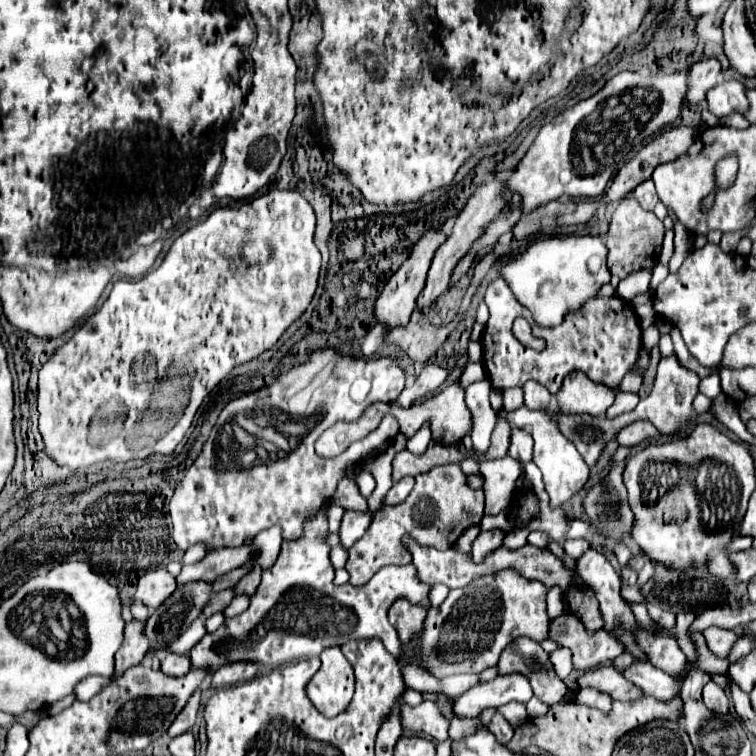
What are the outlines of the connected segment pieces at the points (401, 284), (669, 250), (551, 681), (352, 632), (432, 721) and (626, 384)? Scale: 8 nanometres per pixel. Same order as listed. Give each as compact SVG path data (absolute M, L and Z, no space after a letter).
M430 229L430 231L416 243L416 247L412 249L408 261L390 277L390 281L388 281L386 287L384 287L384 291L382 291L380 297L376 299L376 303L374 303L374 321L376 321L376 323L386 325L388 331L392 331L394 327L404 327L404 325L408 325L410 315L412 315L412 311L414 311L414 307L416 307L416 299L418 299L418 295L420 295L422 289L424 289L426 273L428 273L428 269L430 269L432 257L434 257L434 253L436 253L436 249L438 249L438 247L432 247L432 243L438 243L438 245L440 245L442 241L444 241L444 235L440 233L440 229Z
M668 229L665 232L662 249L660 251L660 263L662 265L668 265L672 253L674 253L674 230Z
M514 639L498 659L498 675L522 673L528 677L534 695L548 705L560 703L568 695L568 687L558 679L550 655L532 639Z
M322 507L318 515L306 521L302 539L282 543L276 563L262 573L262 583L250 599L250 607L232 619L224 619L216 633L206 633L192 647L192 665L210 671L236 661L282 665L292 659L320 655L326 647L344 645L346 641L360 637L378 637L388 653L398 655L402 643L388 621L388 607L400 597L414 604L425 602L430 585L418 579L418 571L410 563L386 565L360 587L336 587L332 583L334 569L328 557L330 547L324 543L326 535L326 507Z
M424 701L418 707L402 705L402 725L406 731L424 733L442 743L448 737L450 719L440 711L436 703Z
M638 371L634 373L628 373L624 379L622 379L622 383L620 383L620 387L616 387L616 389L622 389L622 391L638 391L640 389L640 385L642 385L642 379L638 379L638 377L642 377Z

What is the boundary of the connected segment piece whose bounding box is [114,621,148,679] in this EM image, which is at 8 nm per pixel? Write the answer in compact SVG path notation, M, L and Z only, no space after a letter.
M140 621L128 623L126 633L124 633L124 643L120 651L116 653L114 679L118 679L128 667L138 665L144 659L146 651L148 651L148 643L146 643L146 637L142 635L142 623Z

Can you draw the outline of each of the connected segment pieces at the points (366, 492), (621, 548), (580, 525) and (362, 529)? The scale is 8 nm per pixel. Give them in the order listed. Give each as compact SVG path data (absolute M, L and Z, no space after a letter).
M360 469L360 471L356 473L356 479L354 479L354 481L358 483L360 493L362 493L364 497L370 497L370 495L372 495L372 491L374 491L374 487L376 487L376 481L374 481L374 477L372 477L372 473L370 473L368 469Z
M616 543L616 557L618 557L620 567L628 567L630 559L634 557L634 553L632 553L624 543Z
M572 521L570 531L566 533L566 539L592 539L594 537L594 527L588 521Z
M346 511L344 517L342 517L342 523L340 523L340 529L338 529L340 545L344 549L350 549L366 533L366 529L370 527L370 521L372 521L370 511L368 513Z

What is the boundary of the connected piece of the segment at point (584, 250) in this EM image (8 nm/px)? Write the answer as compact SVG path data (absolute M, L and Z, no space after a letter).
M568 235L550 237L532 243L524 253L502 265L502 277L510 283L516 299L532 311L540 327L556 327L572 311L596 297L604 283L610 283L610 269L606 265L606 245L602 237L594 235Z

